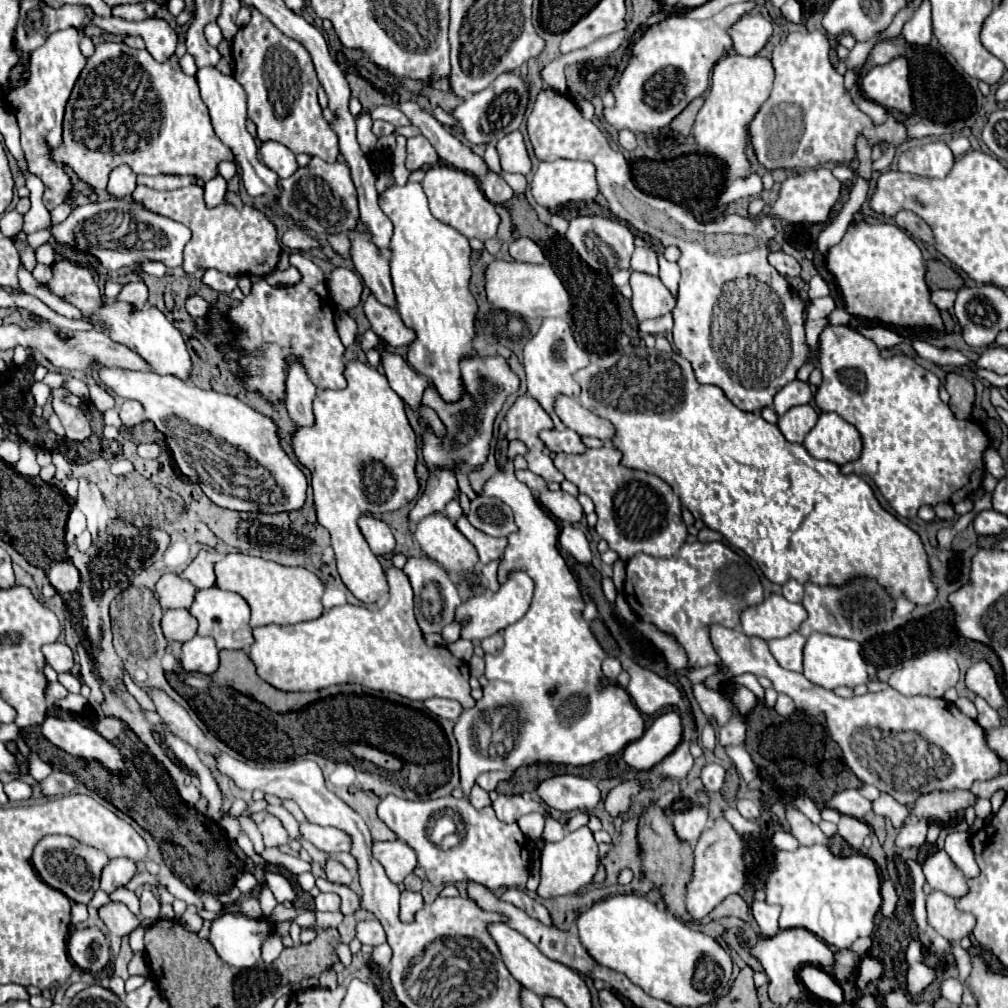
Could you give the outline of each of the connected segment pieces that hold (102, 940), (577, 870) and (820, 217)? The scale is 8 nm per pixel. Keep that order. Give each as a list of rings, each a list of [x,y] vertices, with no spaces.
[[[96,927],[74,931],[68,939],[68,955],[78,969],[96,973],[110,961],[108,939]]]
[[[580,827],[572,833],[566,833],[562,841],[546,843],[542,847],[540,857],[540,885],[538,885],[538,897],[552,899],[560,895],[572,895],[580,887],[590,885],[596,869],[598,869],[598,843],[592,837],[592,831],[588,827]]]
[[[818,167],[804,173],[798,173],[786,179],[780,187],[780,197],[772,207],[772,215],[782,217],[790,223],[826,223],[830,209],[840,197],[840,181],[834,179],[830,169]]]

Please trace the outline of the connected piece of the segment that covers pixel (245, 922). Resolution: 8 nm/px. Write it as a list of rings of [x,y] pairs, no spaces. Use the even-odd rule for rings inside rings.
[[[222,913],[218,919],[212,921],[210,925],[210,935],[208,935],[208,943],[216,949],[218,957],[232,965],[232,967],[238,967],[238,969],[244,969],[244,967],[252,967],[256,965],[262,957],[260,957],[260,951],[262,951],[262,945],[264,941],[270,937],[270,933],[274,931],[272,929],[274,923],[264,919],[264,917],[246,917],[242,913]]]

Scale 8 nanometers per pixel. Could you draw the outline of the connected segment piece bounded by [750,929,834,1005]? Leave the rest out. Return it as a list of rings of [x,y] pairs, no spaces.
[[[786,929],[774,937],[758,937],[758,941],[754,945],[750,945],[750,953],[762,963],[766,975],[770,977],[768,997],[776,1005],[788,1005],[790,999],[796,999],[802,993],[800,969],[806,965],[826,967],[828,963],[830,965],[834,963],[830,947],[806,929]]]

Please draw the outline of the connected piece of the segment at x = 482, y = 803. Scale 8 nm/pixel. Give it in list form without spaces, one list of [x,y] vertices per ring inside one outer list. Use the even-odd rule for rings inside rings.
[[[474,785],[474,787],[472,787],[472,793],[470,793],[470,803],[472,803],[476,809],[484,809],[484,807],[492,805],[492,801],[490,801],[488,793],[486,793],[484,789],[480,789],[478,785]]]

